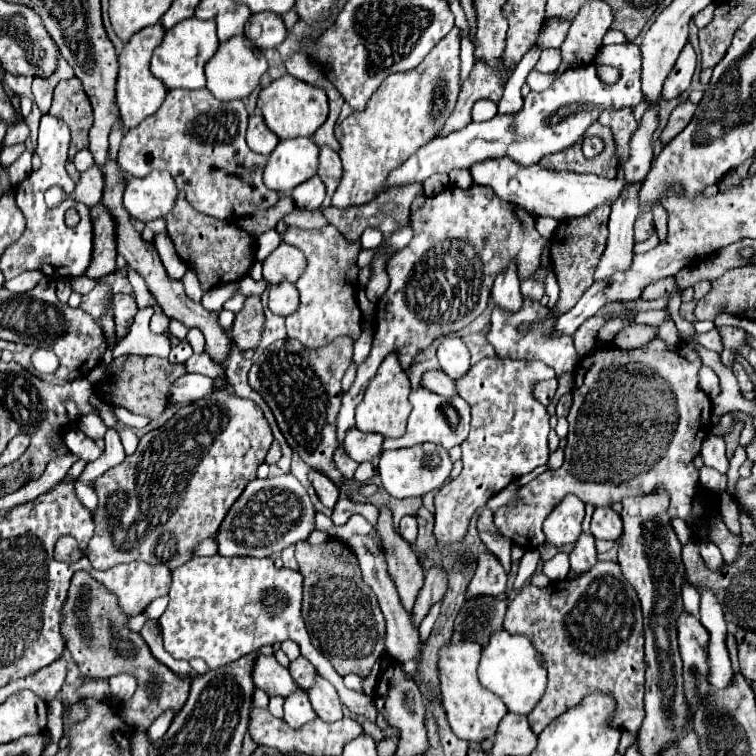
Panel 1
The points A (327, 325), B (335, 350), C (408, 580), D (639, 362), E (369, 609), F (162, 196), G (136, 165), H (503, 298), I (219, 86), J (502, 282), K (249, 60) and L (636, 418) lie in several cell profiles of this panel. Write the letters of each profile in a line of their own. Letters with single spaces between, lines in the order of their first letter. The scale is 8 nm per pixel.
A
B
C
D L
E
F
G
H J
I K

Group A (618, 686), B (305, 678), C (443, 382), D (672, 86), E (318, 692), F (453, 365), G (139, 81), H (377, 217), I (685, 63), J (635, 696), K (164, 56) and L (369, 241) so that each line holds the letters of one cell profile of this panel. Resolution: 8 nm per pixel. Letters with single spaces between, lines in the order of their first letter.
A J
B
C
D I
E
F
G
H
K
L

